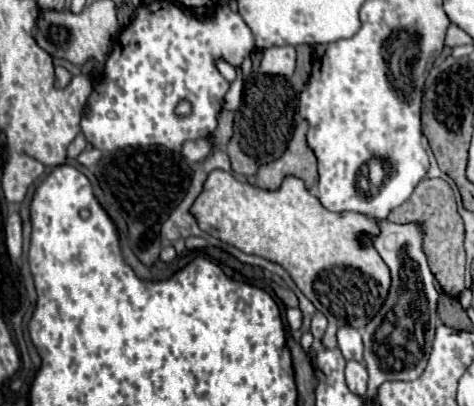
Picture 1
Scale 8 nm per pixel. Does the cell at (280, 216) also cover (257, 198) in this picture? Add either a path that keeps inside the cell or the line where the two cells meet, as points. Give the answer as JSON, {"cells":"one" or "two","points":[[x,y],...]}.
{"cells":"one","points":[[267,209]]}

